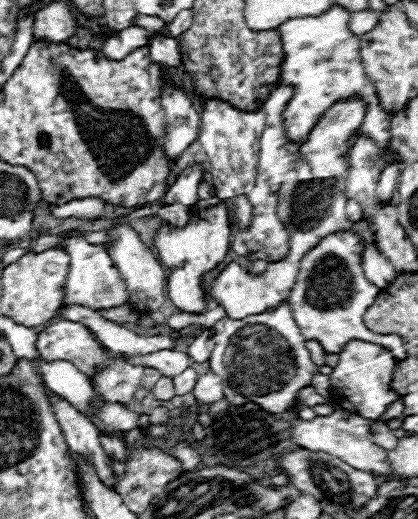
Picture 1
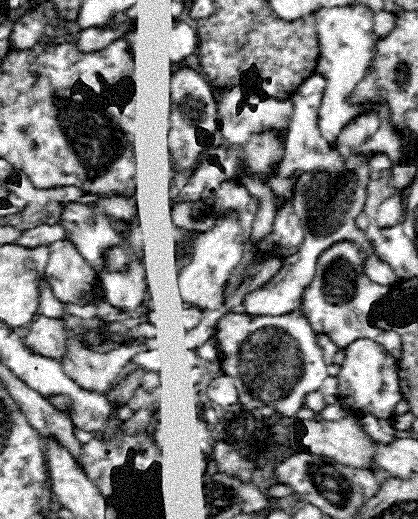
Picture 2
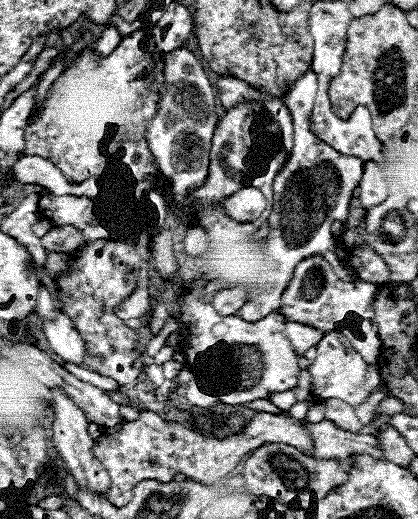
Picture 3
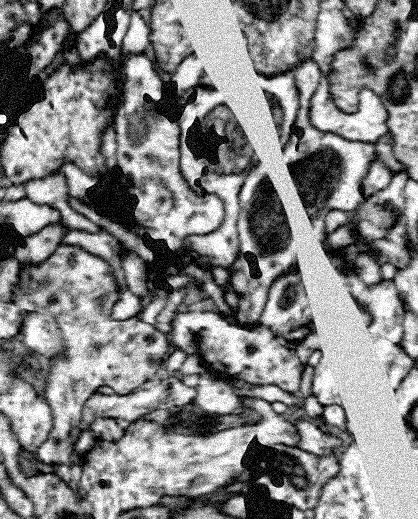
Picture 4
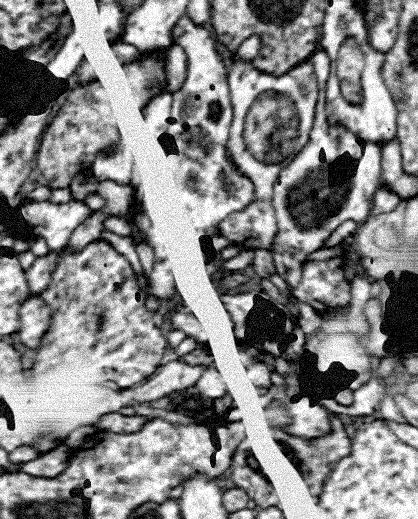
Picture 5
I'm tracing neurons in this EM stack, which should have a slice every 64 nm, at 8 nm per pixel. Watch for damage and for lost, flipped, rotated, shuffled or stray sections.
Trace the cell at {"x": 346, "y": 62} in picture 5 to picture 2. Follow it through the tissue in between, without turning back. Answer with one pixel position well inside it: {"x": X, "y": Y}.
{"x": 412, "y": 70}

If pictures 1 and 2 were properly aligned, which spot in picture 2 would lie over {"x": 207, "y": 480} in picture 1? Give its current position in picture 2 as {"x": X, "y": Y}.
{"x": 225, "y": 483}

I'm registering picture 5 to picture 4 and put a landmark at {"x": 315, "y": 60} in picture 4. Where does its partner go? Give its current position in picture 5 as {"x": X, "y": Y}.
{"x": 323, "y": 50}

